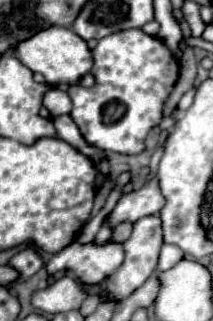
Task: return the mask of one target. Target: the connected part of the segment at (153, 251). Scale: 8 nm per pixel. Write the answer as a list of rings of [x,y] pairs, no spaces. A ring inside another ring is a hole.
[[[157,215],[151,217],[143,217],[135,223],[131,237],[123,243],[125,247],[125,261],[123,265],[107,279],[105,289],[101,291],[101,295],[113,295],[117,301],[129,297],[137,287],[141,287],[147,277],[155,271],[157,265],[157,257],[159,257],[159,249],[163,245],[163,237],[161,237],[161,219]]]

